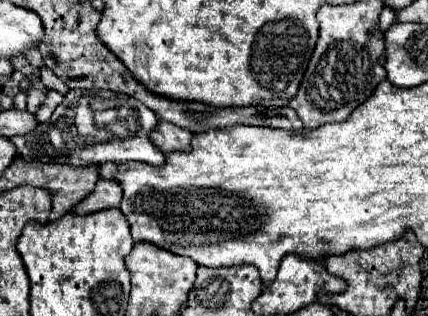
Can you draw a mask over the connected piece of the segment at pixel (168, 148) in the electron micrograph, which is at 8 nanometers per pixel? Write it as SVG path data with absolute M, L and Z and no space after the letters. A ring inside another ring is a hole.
M160 121L158 131L154 131L154 145L166 153L174 153L174 151L186 153L192 149L190 143L192 143L192 133L174 123Z

